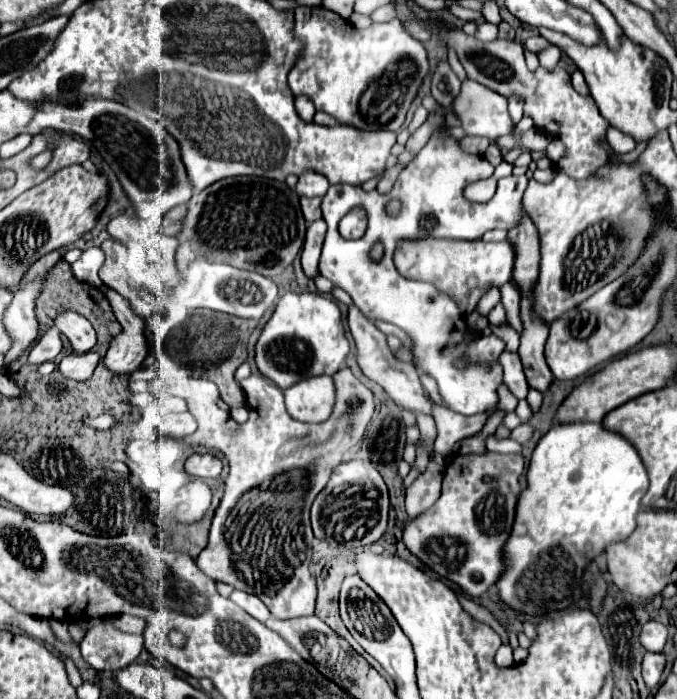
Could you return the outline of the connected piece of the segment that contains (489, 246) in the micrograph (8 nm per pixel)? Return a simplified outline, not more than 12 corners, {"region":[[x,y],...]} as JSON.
{"region":[[403,239],[401,275],[449,295],[463,317],[511,281],[513,245]]}

